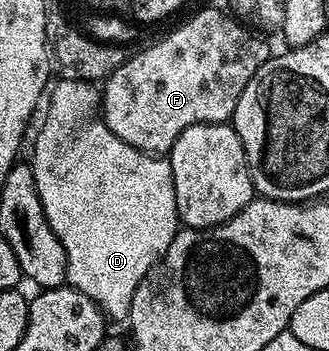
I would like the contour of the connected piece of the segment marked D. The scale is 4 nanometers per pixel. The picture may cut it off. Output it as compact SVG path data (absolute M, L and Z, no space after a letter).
M66 78L54 81L47 94L47 105L44 107L45 119L41 122L41 131L37 134L37 139L33 142L33 158L31 165L35 172L35 188L39 188L39 200L43 200L43 212L46 213L47 222L55 236L59 238L59 243L66 252L66 276L68 285L74 286L83 296L97 302L97 307L105 313L106 319L121 318L128 319L131 308L131 296L135 296L135 288L147 276L147 272L167 252L171 240L176 236L179 229L179 219L177 217L177 205L175 204L175 184L173 183L173 173L168 157L155 154L145 154L142 150L135 149L131 144L119 140L111 128L105 126L104 121L93 119L99 110L99 90L94 83L83 80L67 80Z

